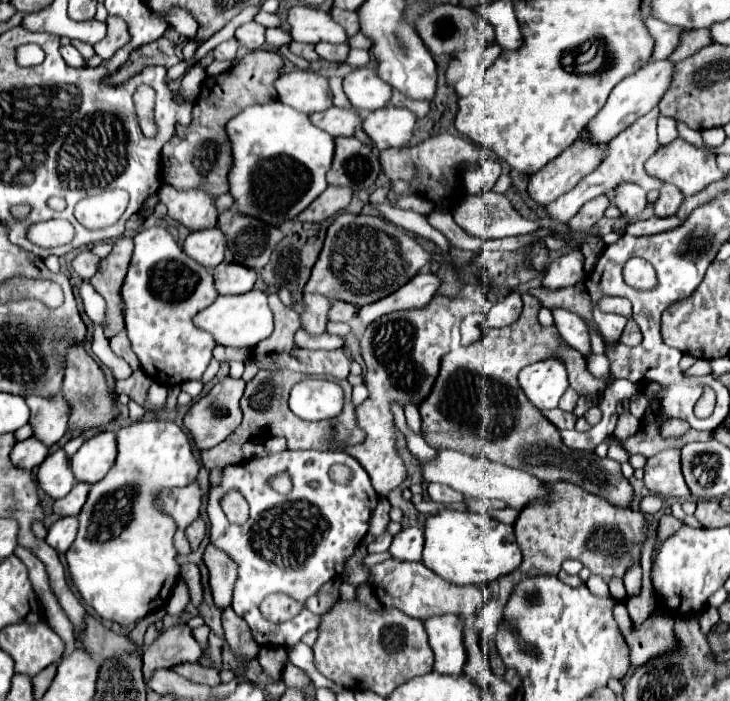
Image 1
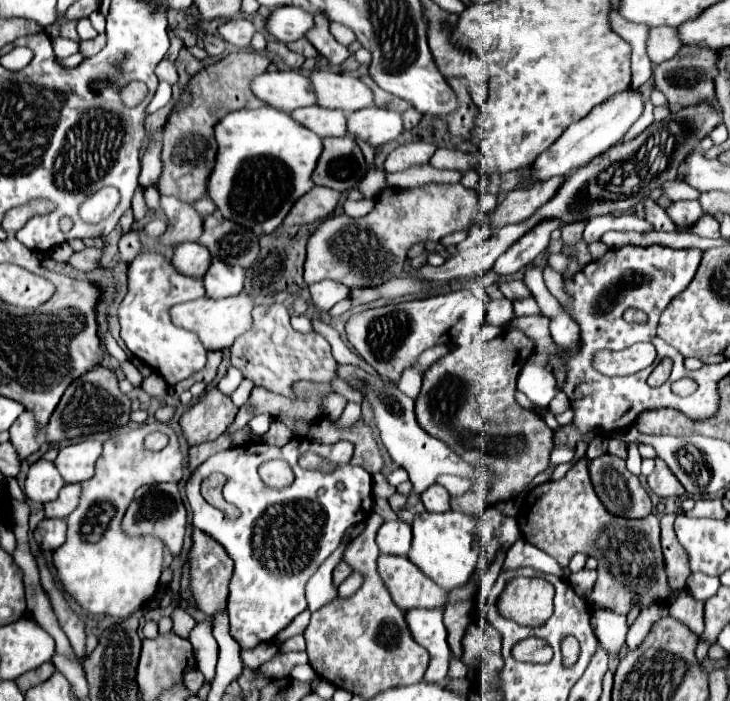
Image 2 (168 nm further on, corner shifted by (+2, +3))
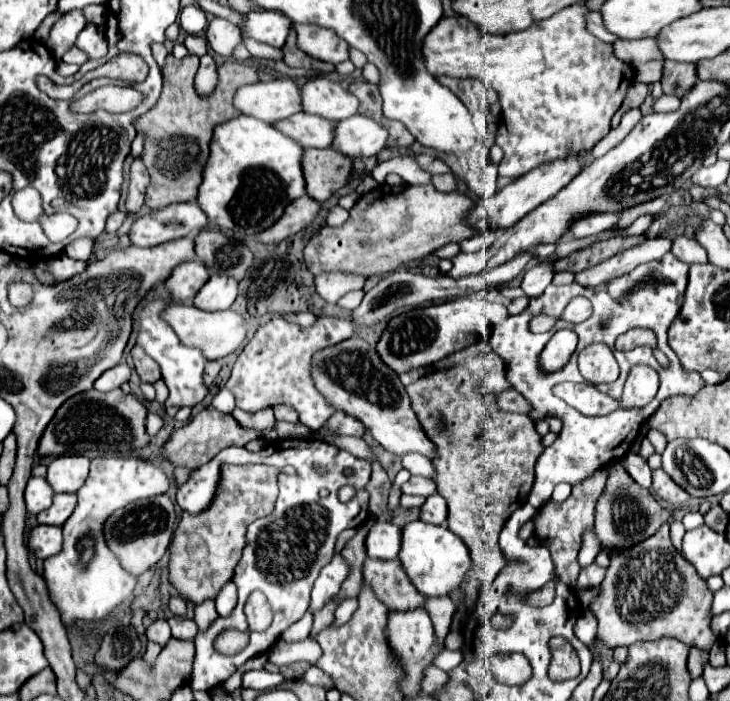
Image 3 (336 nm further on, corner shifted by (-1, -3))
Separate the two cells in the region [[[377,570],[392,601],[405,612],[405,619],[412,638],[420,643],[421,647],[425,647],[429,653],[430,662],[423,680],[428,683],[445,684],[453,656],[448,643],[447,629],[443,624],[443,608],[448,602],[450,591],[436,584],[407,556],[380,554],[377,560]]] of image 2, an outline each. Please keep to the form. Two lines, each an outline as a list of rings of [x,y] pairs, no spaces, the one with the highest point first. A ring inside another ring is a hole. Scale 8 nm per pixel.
[[[380,554],[377,570],[392,601],[402,611],[445,608],[450,591],[436,584],[407,556]]]
[[[443,608],[412,609],[405,612],[405,619],[412,638],[421,647],[425,647],[430,656],[423,680],[445,684],[453,655],[448,643],[447,629],[443,624]]]

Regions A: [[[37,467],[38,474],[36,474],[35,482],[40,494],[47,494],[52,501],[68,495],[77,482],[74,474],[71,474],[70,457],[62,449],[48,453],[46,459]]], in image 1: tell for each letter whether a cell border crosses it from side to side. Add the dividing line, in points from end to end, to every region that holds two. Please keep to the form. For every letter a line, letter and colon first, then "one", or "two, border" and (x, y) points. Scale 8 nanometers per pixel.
A: one

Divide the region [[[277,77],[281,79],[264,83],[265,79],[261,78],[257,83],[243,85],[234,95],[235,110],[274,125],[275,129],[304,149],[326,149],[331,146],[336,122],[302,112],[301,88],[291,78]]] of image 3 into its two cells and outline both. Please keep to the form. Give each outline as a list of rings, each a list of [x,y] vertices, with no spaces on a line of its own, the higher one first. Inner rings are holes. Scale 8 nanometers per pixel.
[[[277,77],[281,79],[264,83],[265,79],[261,78],[257,83],[243,85],[234,95],[235,110],[271,125],[302,112],[301,88],[291,78]]]
[[[304,112],[274,123],[275,129],[304,149],[326,149],[331,146],[335,125],[336,122]]]

